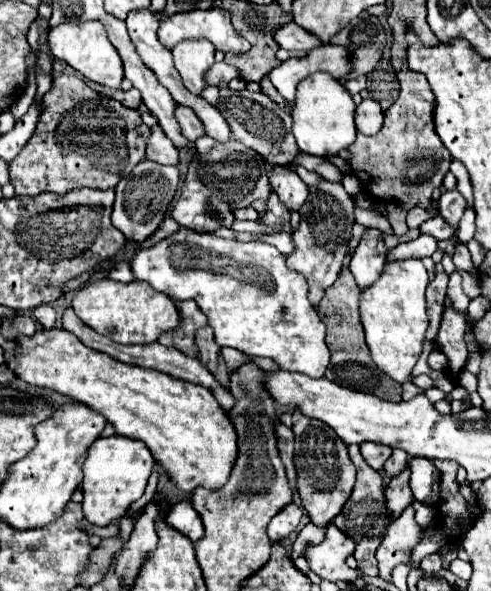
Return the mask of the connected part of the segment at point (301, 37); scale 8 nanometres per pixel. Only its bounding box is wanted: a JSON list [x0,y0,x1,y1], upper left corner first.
[273,21,321,51]

